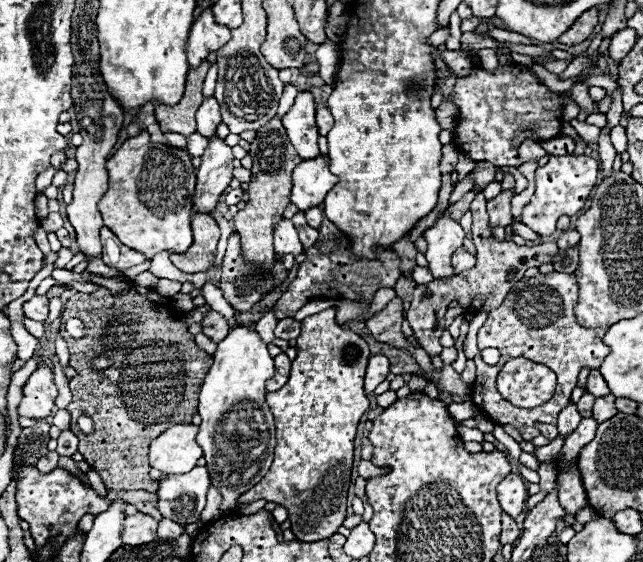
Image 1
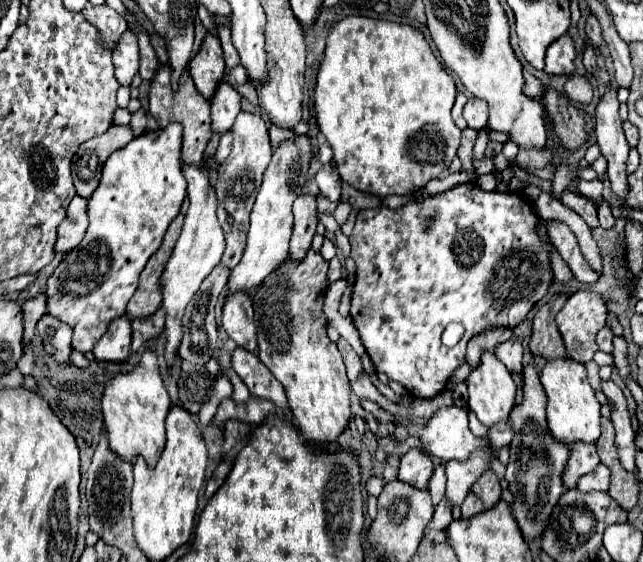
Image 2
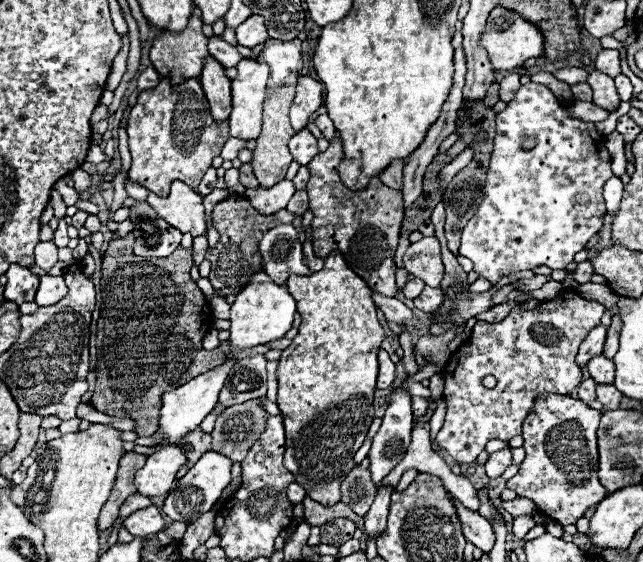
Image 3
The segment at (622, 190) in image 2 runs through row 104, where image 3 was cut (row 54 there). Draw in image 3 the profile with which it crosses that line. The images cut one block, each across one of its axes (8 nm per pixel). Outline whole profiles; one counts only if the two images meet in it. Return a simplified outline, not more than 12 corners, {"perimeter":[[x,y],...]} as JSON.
{"perimeter":[[608,48],[596,56],[596,70],[612,76],[620,74],[618,50]]}

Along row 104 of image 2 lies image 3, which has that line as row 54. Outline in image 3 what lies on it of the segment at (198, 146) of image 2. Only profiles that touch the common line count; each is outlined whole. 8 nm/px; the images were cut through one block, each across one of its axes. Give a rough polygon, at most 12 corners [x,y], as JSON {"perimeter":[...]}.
{"perimeter":[[202,16],[160,32],[152,66],[170,80],[200,78],[208,56]]}

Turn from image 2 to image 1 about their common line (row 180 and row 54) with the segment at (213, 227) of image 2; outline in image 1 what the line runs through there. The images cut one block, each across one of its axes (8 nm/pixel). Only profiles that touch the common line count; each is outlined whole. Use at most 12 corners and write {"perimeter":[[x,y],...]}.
{"perimeter":[[210,8],[192,24],[186,54],[190,68],[230,40]]}

